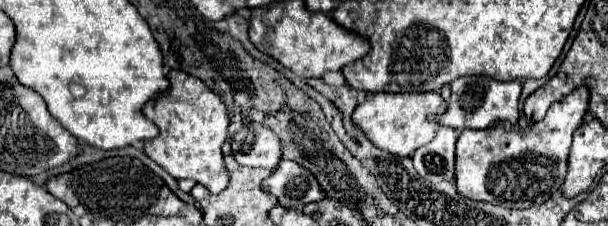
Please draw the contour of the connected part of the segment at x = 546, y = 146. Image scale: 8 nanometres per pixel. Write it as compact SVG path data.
M581 86L555 102L539 122L499 122L487 130L463 130L457 140L457 190L465 198L505 208L531 208L549 200L565 180L573 134L583 124L587 108L589 88Z

